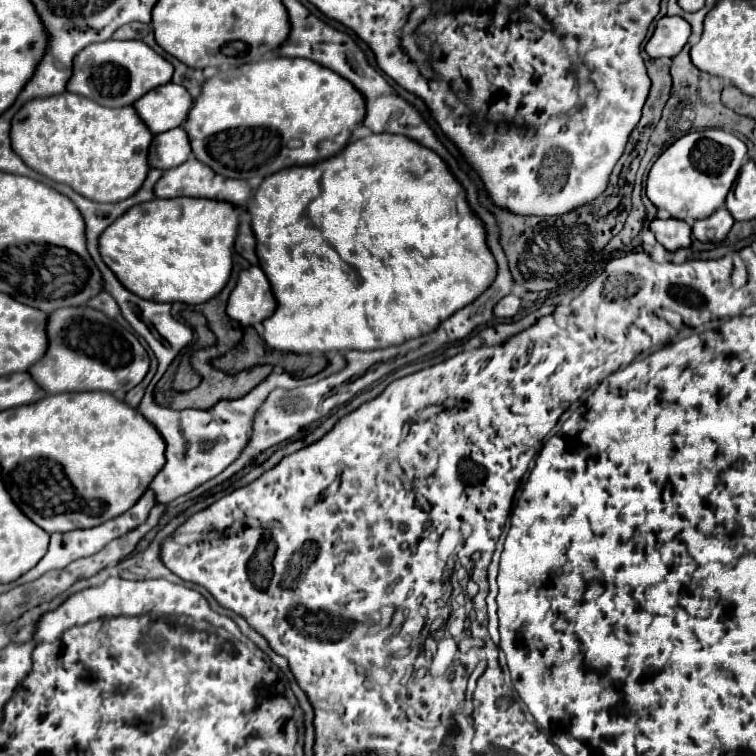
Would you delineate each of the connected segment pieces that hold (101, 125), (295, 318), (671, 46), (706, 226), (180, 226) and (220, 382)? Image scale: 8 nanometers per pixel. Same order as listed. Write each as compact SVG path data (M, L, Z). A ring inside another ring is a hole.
M64 92L52 98L36 98L18 110L12 118L12 148L36 172L72 186L78 194L94 202L120 202L136 194L148 176L148 150L154 134L144 126L142 118L132 106L106 108L84 96Z
M370 134L368 138L350 142L340 154L324 162L318 162L312 166L294 166L264 178L258 190L254 192L248 212L252 216L252 230L256 236L260 268L268 276L272 284L272 292L278 302L276 312L262 322L264 326L262 338L268 348L280 350L280 352L324 354L330 350L336 350L336 352L378 350L394 344L404 344L406 340L412 340L436 330L436 326L440 326L440 322L450 318L456 310L474 302L484 292L484 288L492 284L498 270L496 258L492 256L486 244L486 228L470 208L462 184L450 172L446 162L434 154L434 150L428 150L416 140L400 134Z
M664 16L658 20L652 38L646 42L650 58L674 58L690 36L690 24L680 16Z
M720 208L710 218L704 218L700 222L696 222L694 228L692 228L692 234L700 242L720 244L720 242L724 242L724 238L732 230L732 226L734 226L734 218L728 214L726 208Z
M168 198L132 206L100 236L100 252L118 280L136 296L154 302L202 304L220 294L232 274L232 254L244 208L210 198Z
M258 366L244 370L236 376L228 376L220 370L212 370L210 376L204 376L200 386L190 392L176 392L176 396L170 396L164 400L168 408L184 410L184 408L196 408L196 410L210 410L220 400L234 400L248 394L252 388L256 388L260 382L264 382L272 372L272 366Z

